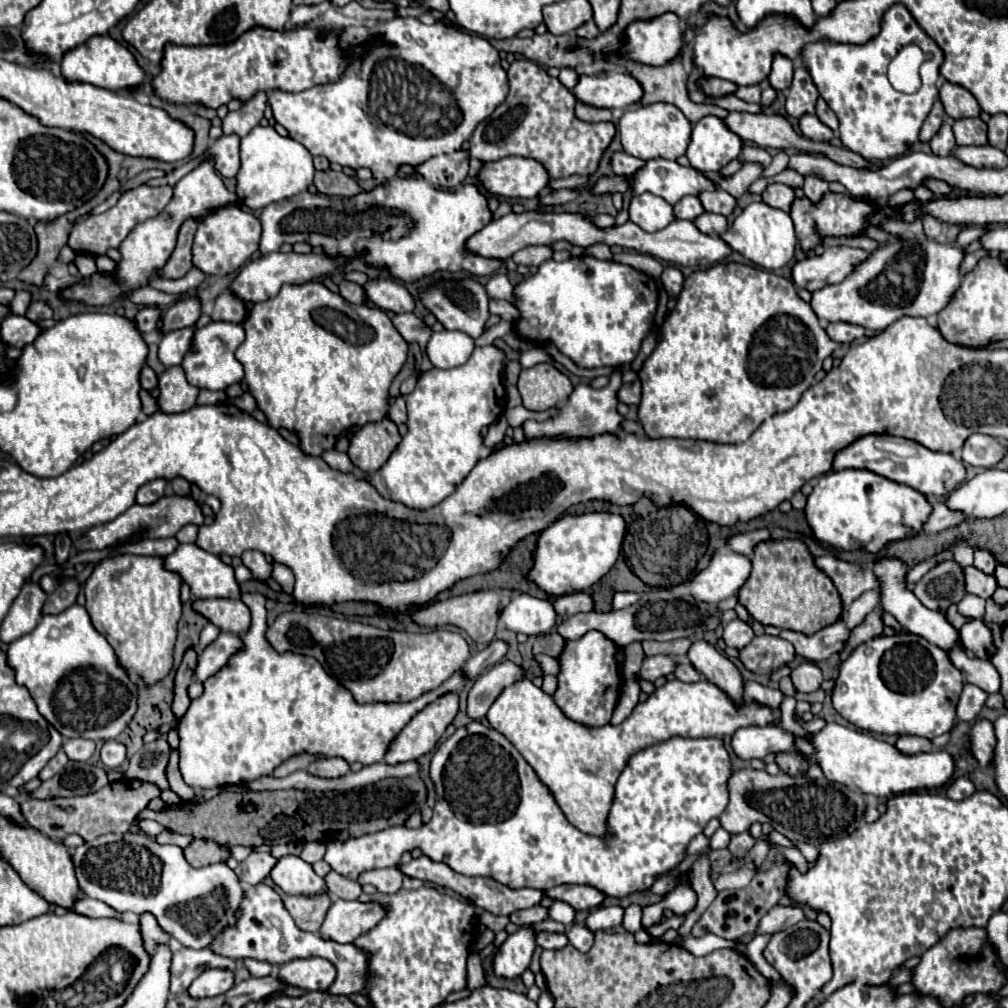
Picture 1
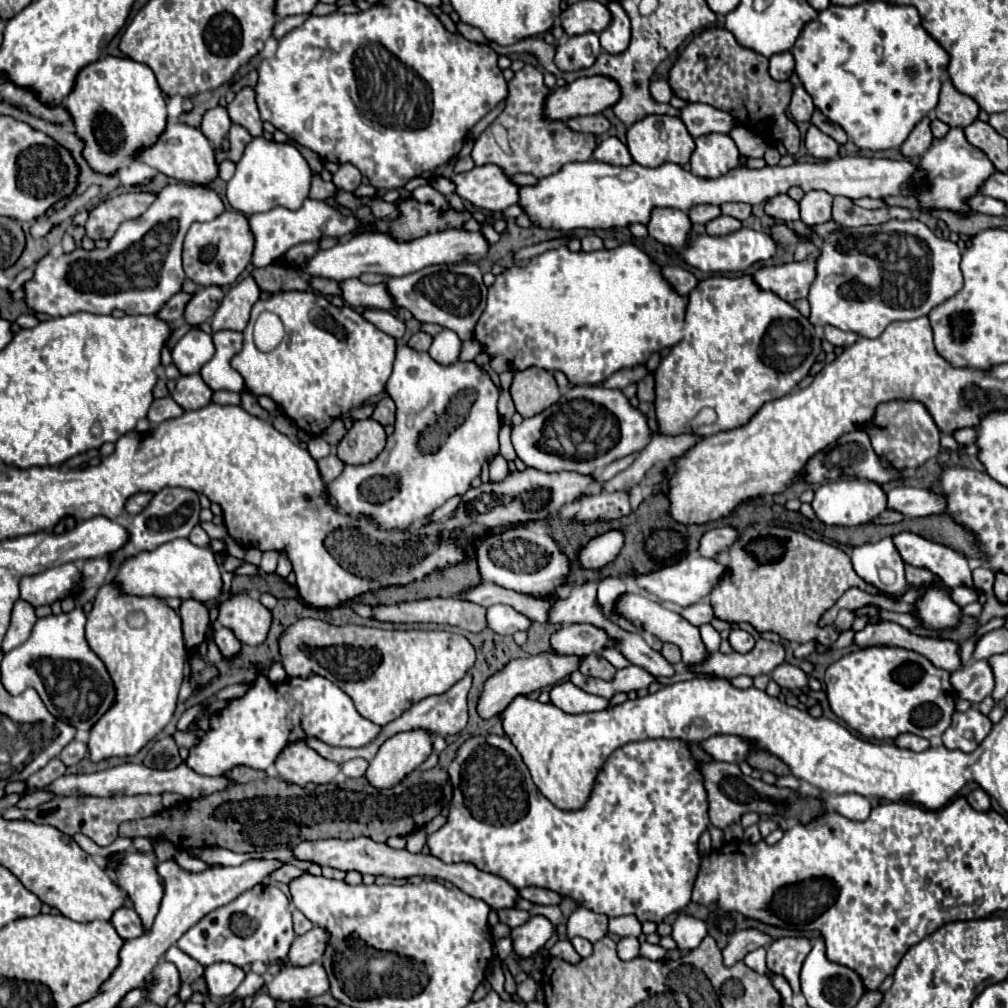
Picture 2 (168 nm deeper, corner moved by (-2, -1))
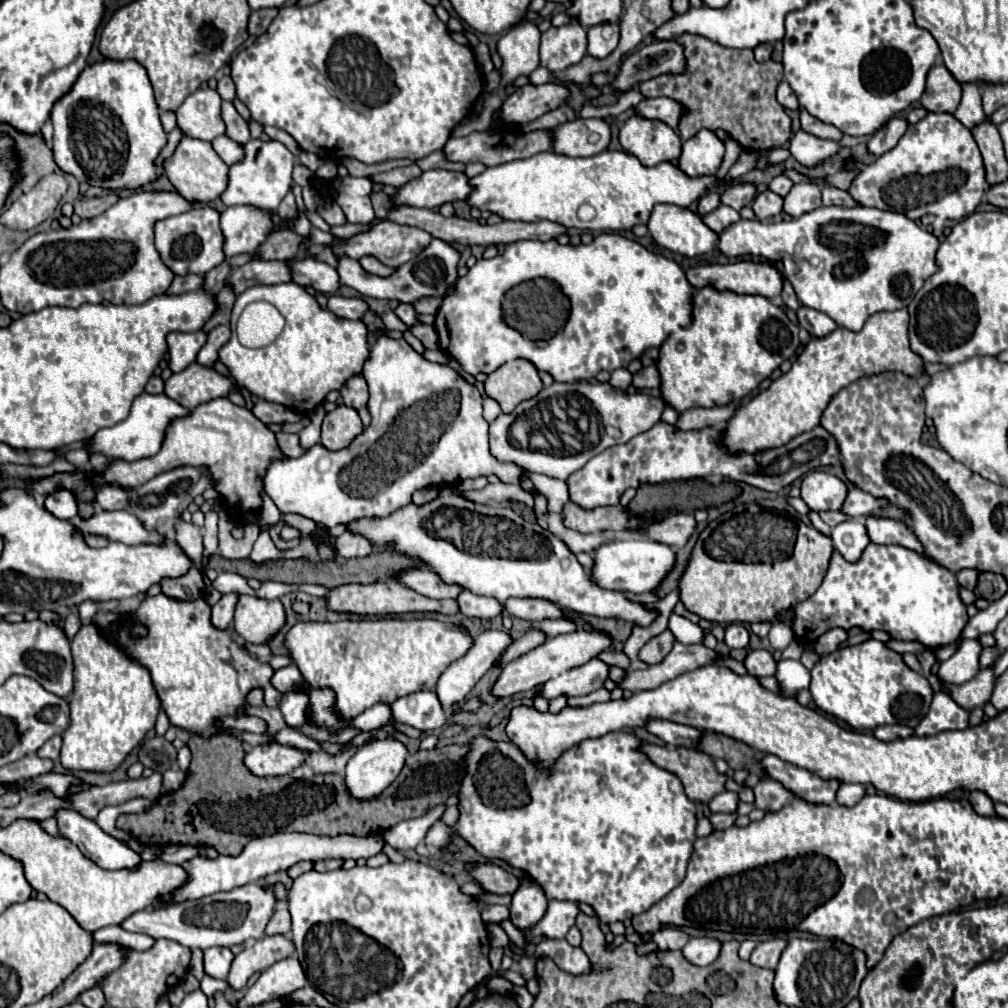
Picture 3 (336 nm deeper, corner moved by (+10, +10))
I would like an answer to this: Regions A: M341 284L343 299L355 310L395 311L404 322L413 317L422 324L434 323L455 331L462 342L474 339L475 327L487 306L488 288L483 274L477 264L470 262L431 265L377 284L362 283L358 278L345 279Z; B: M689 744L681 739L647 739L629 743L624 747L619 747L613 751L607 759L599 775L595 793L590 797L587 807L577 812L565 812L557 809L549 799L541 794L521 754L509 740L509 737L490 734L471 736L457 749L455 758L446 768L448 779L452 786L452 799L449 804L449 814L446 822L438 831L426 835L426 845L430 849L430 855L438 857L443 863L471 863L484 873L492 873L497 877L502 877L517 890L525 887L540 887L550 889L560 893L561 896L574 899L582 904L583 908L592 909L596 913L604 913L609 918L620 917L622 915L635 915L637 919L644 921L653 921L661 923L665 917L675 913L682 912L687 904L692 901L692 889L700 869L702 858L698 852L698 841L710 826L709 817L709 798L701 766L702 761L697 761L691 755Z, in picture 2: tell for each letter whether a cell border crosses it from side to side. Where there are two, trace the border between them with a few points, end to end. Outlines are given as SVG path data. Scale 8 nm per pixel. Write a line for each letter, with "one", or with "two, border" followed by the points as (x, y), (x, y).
A: two, border (386, 282), (386, 287), (393, 299), (412, 316)
B: one

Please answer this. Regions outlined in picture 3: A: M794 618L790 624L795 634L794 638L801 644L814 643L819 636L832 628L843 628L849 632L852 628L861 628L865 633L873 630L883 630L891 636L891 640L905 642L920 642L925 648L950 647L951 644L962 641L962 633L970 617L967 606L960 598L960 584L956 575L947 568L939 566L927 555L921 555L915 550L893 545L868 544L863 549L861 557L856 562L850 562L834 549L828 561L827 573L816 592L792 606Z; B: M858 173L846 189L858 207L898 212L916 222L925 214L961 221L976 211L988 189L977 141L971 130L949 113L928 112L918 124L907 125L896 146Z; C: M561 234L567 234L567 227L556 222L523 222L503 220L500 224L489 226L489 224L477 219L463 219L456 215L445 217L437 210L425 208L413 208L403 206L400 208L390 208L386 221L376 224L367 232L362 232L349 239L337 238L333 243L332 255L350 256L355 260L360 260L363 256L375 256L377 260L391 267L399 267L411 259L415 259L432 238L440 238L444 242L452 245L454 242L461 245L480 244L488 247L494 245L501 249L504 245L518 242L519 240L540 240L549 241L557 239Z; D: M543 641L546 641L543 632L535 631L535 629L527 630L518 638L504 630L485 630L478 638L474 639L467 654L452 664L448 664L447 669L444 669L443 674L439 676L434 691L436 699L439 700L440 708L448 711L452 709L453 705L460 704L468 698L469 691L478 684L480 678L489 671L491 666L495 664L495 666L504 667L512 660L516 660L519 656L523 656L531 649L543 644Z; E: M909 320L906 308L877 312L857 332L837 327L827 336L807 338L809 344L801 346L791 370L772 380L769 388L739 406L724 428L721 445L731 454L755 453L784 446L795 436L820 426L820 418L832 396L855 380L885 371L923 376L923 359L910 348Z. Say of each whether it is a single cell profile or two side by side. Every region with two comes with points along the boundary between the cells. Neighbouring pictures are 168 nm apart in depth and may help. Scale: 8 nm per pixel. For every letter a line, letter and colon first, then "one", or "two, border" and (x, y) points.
A: one
B: one
C: two, border (386, 219), (408, 226), (420, 227), (432, 237)
D: two, border (517, 638), (498, 656), (494, 663)
E: one

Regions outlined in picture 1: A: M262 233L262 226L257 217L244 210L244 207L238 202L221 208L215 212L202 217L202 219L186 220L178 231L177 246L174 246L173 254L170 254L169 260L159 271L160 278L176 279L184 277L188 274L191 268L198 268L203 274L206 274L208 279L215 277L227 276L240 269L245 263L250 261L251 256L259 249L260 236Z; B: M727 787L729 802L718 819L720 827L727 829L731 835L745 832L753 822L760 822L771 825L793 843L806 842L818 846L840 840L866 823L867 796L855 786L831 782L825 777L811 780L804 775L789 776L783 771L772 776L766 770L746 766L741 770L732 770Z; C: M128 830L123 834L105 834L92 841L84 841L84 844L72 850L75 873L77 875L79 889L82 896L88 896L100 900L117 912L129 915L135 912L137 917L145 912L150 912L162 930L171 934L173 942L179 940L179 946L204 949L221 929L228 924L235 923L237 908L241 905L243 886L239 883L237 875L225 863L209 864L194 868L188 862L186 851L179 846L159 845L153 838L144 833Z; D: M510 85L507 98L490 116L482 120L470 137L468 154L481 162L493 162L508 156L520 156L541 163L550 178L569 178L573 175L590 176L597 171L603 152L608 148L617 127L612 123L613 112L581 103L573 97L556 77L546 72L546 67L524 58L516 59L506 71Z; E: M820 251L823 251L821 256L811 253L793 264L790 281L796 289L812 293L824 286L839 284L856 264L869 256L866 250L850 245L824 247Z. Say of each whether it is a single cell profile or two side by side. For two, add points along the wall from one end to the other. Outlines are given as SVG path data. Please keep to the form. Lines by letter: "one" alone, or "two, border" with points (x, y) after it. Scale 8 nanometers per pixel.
A: two, border (199, 220), (191, 244), (191, 263), (193, 266)
B: one
C: one
D: two, border (577, 100), (573, 110), (579, 119), (591, 122), (611, 121)
E: one

